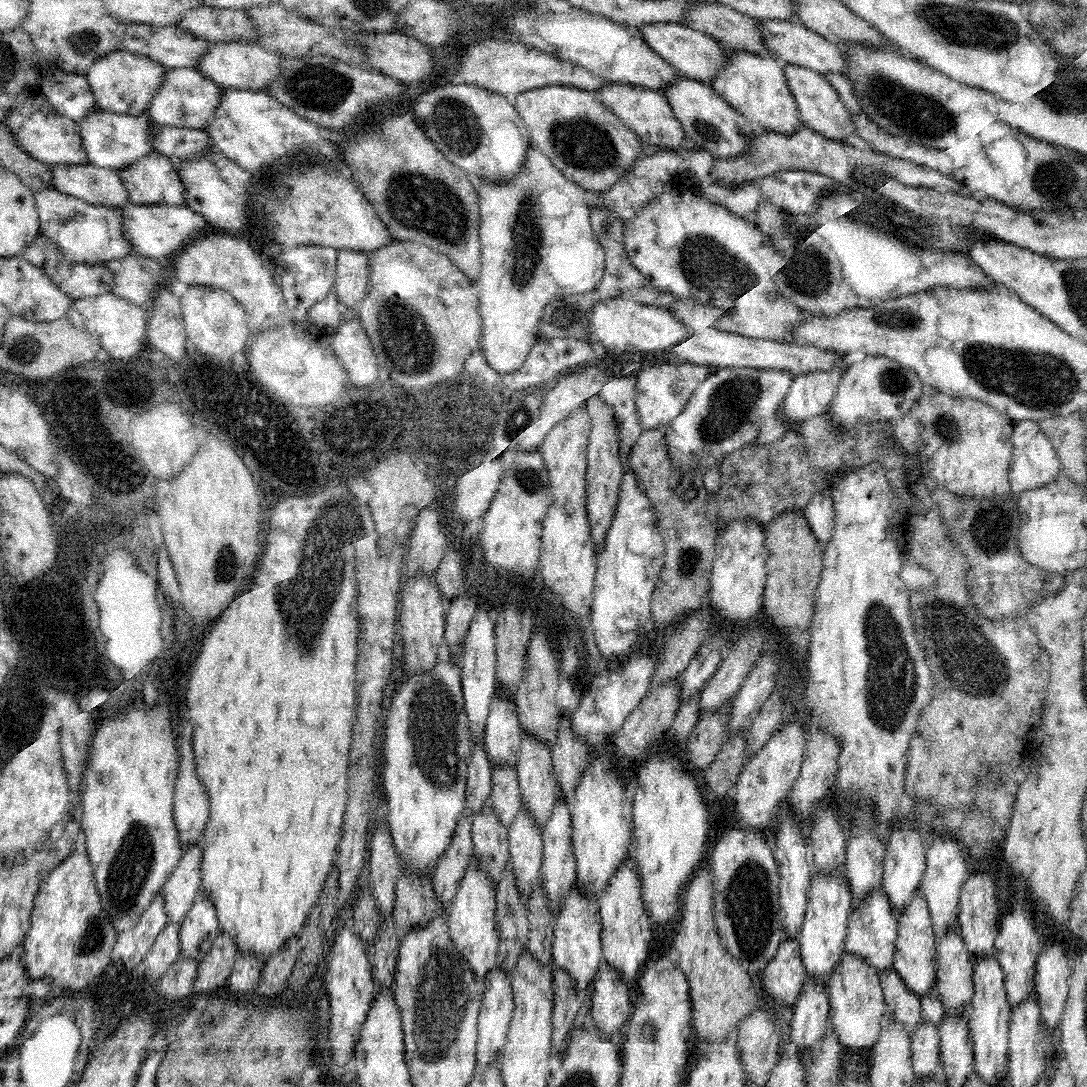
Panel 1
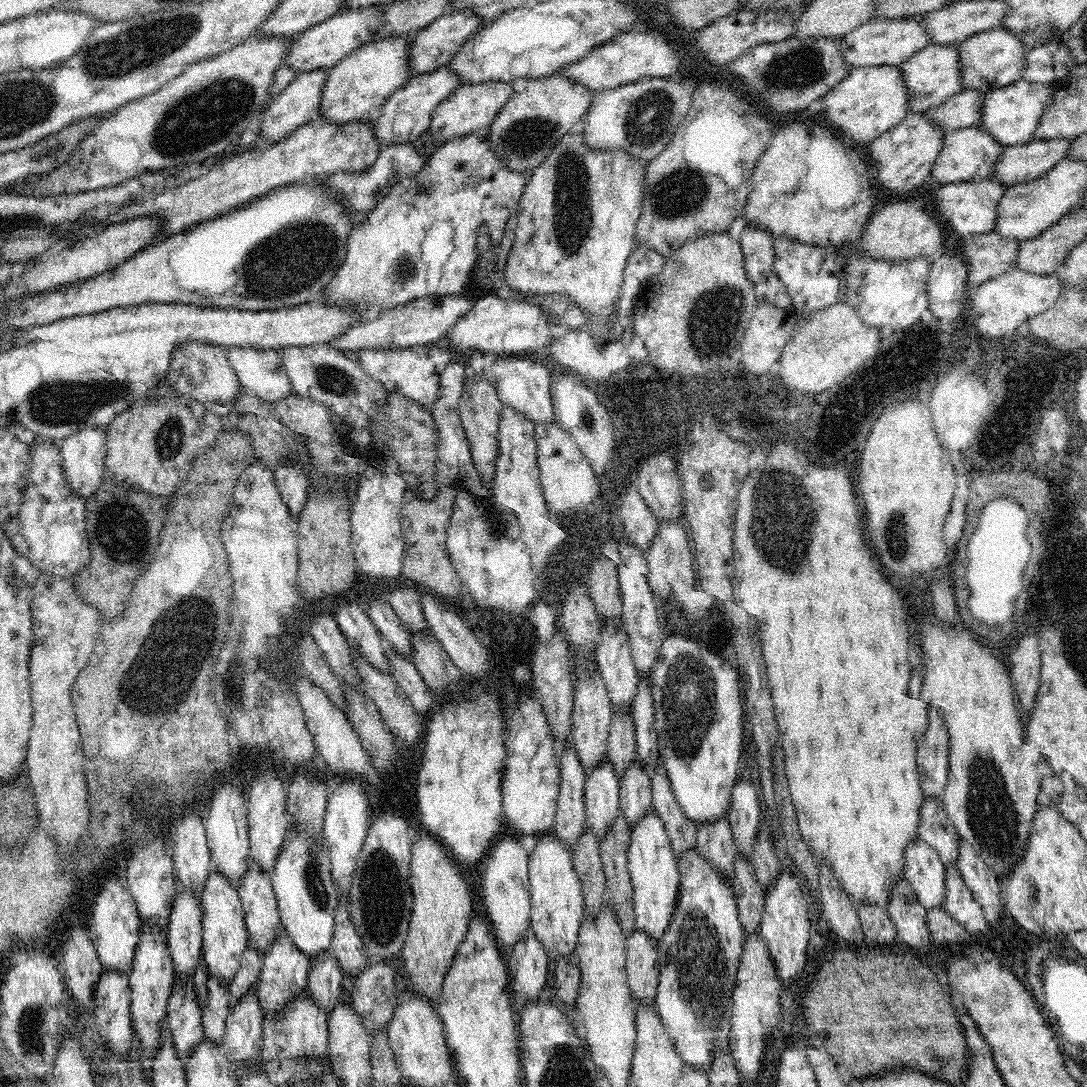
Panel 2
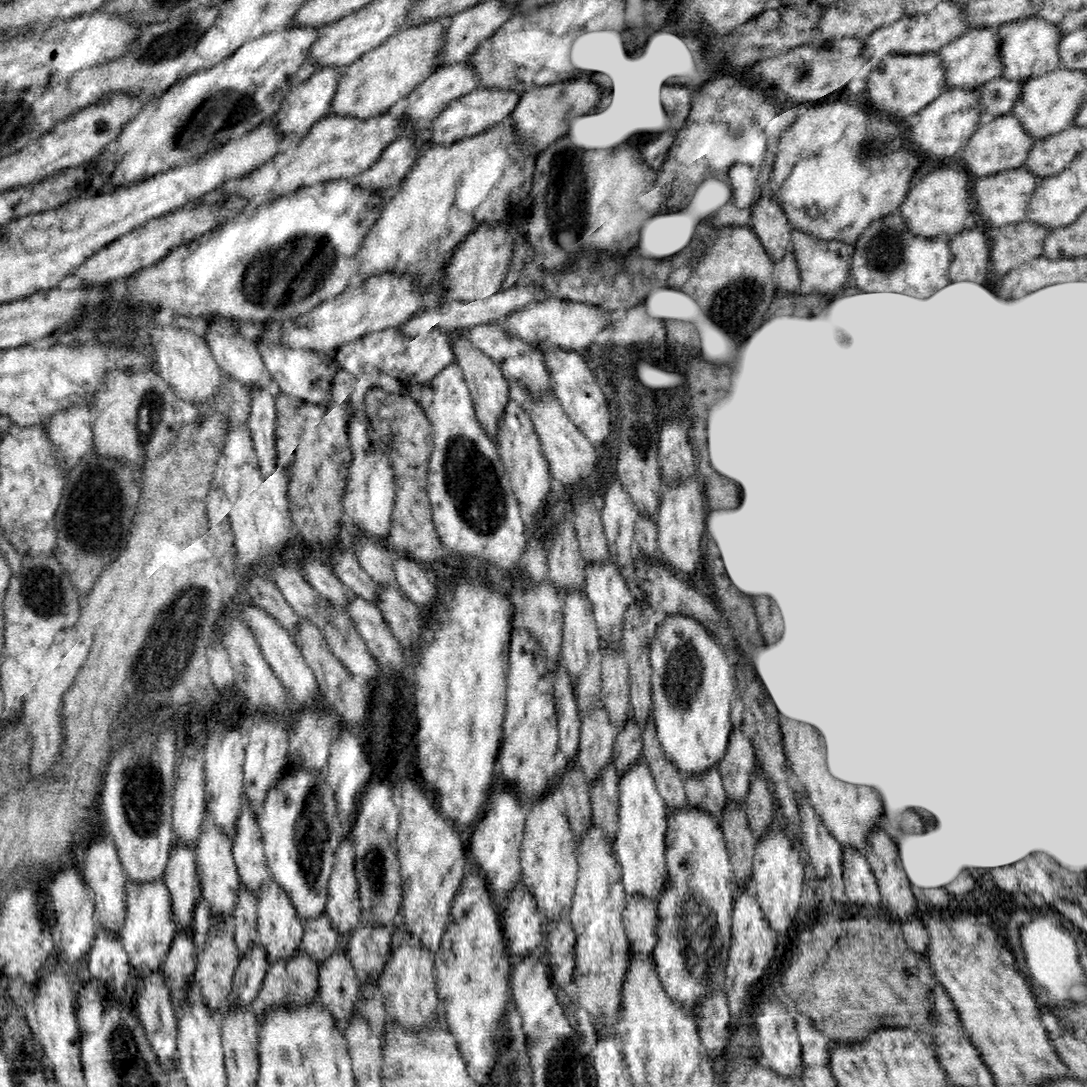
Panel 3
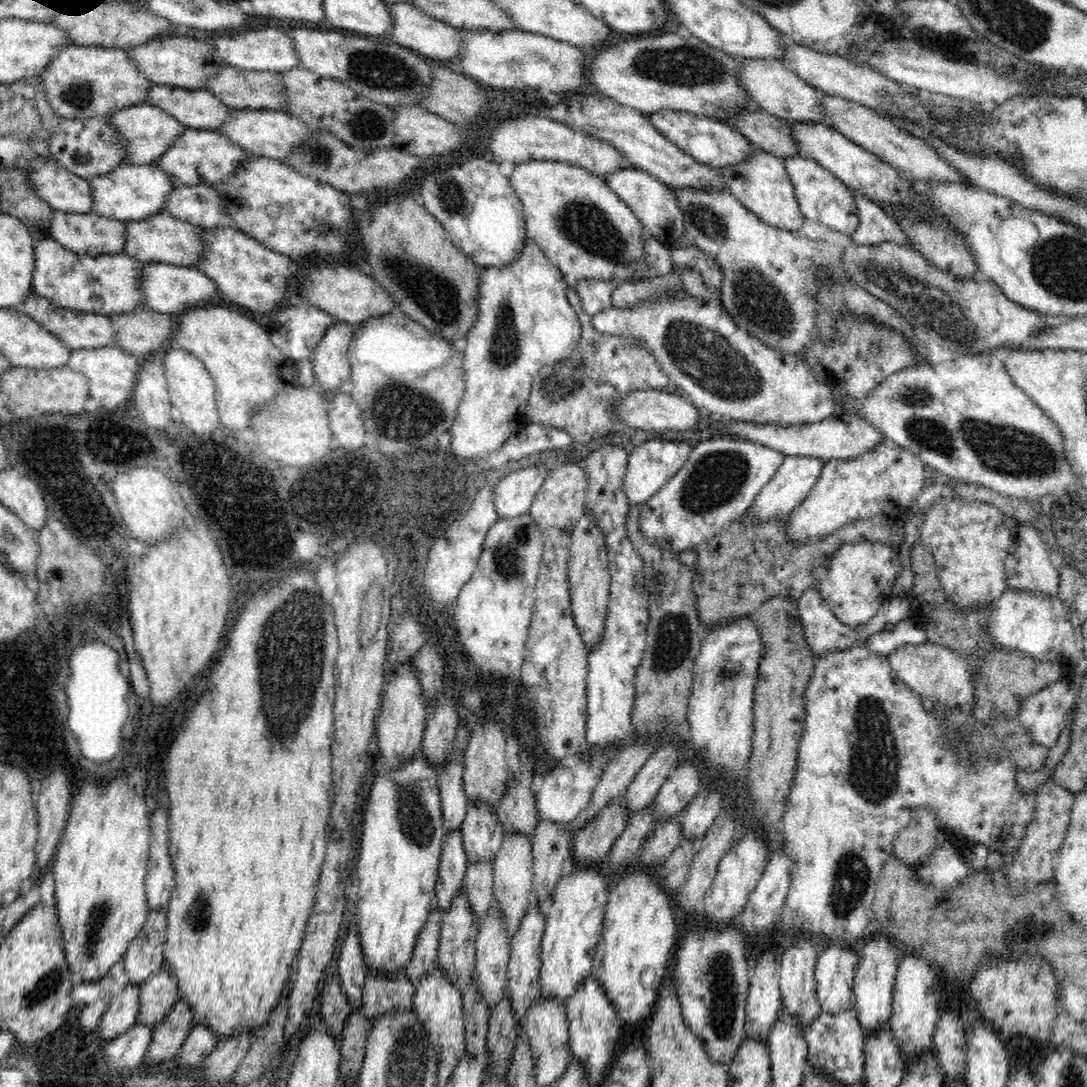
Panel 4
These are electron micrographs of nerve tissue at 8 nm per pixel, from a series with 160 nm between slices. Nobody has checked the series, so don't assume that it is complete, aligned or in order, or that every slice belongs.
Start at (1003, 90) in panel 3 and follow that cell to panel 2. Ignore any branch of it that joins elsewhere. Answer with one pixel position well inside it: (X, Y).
(964, 110)

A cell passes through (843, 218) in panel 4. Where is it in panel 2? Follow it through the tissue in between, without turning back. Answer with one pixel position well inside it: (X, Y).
(301, 102)

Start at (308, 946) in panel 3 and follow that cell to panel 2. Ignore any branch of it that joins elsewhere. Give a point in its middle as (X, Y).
(324, 981)

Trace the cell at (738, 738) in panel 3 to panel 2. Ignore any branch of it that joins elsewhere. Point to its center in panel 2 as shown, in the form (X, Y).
(744, 815)

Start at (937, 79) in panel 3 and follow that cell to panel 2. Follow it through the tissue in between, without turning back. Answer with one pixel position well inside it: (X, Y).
(873, 101)

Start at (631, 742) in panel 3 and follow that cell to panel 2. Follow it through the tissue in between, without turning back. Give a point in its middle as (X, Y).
(635, 794)

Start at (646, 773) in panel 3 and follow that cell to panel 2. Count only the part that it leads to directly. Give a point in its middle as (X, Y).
(652, 864)

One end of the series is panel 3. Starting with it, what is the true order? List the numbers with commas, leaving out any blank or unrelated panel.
3, 2, 1, 4

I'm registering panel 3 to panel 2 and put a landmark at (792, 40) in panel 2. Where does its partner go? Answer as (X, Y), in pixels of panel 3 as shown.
(788, 48)

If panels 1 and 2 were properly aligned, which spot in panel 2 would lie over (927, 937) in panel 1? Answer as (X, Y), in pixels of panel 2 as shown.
(212, 950)

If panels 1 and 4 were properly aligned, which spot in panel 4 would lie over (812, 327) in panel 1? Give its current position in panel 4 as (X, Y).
(817, 400)

